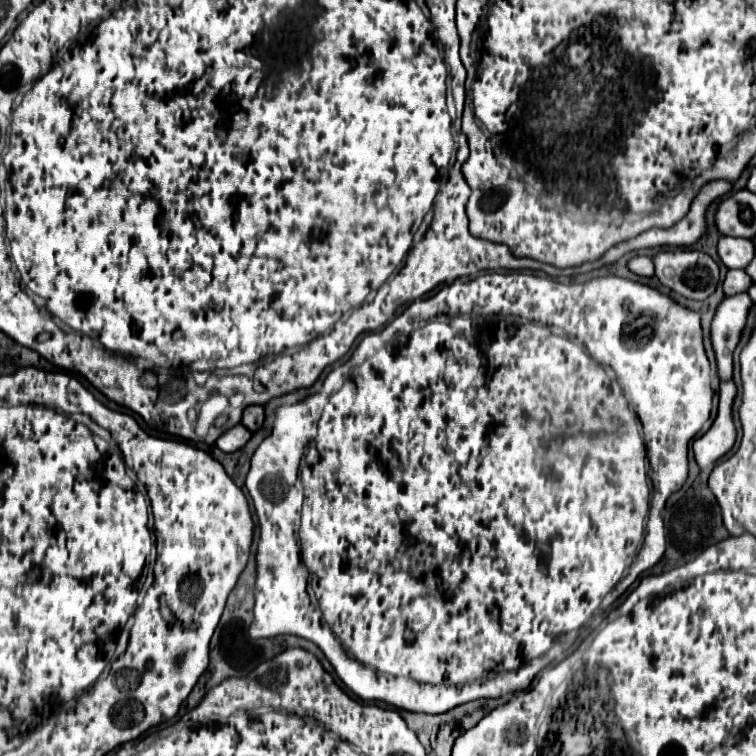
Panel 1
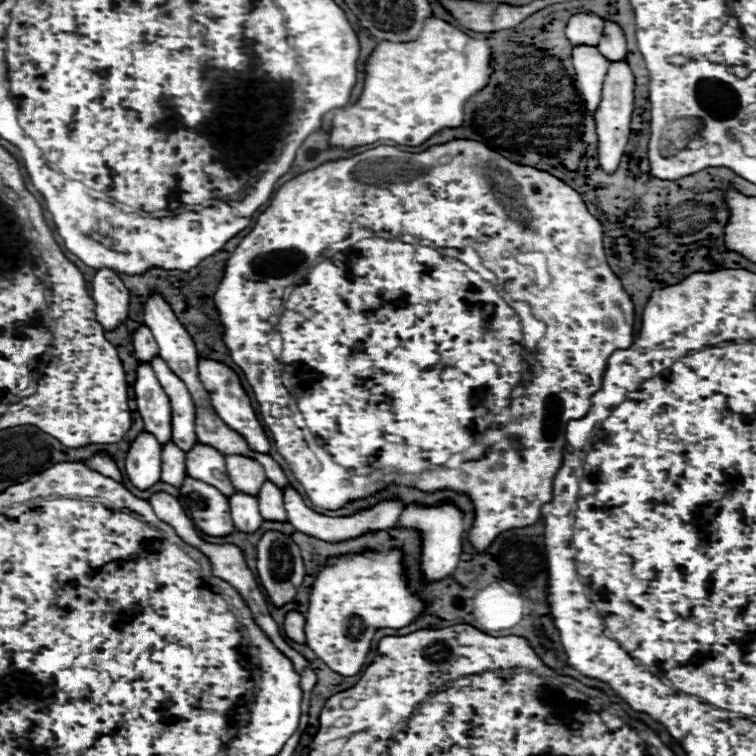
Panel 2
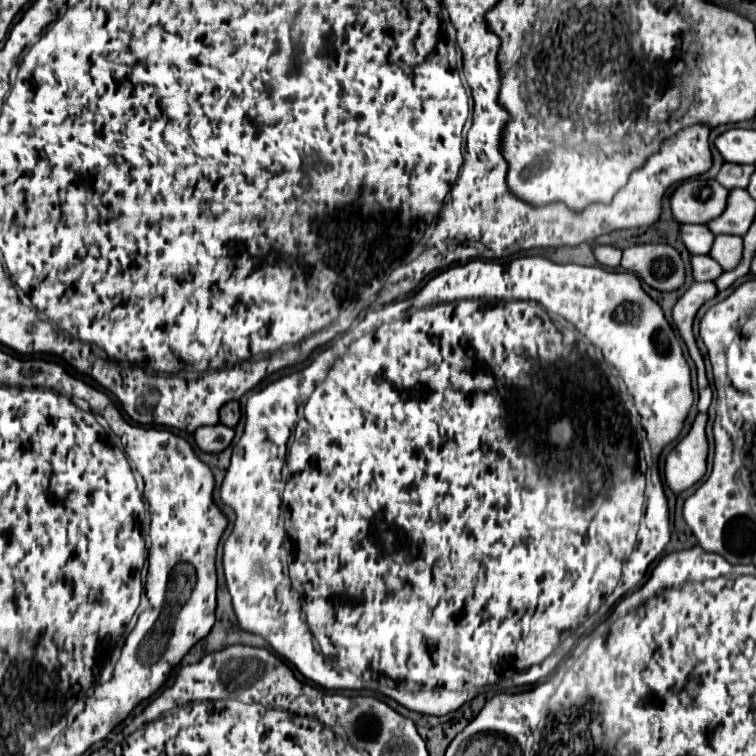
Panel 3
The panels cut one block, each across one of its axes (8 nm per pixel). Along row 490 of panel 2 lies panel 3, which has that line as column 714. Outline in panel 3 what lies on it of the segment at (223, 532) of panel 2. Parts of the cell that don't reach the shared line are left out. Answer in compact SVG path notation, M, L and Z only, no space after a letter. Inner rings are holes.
M690 178L672 194L674 218L682 224L708 224L724 212L728 190L716 180Z

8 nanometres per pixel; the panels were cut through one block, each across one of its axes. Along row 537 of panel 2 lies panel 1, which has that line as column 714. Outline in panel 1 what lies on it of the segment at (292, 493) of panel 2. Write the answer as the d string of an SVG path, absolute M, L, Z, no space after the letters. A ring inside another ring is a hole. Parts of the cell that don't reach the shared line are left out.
M736 294L736 296L726 296L722 304L718 304L716 308L716 314L712 318L710 338L720 380L732 378L732 352L740 340L740 332L746 324L750 306L752 300L748 294Z

